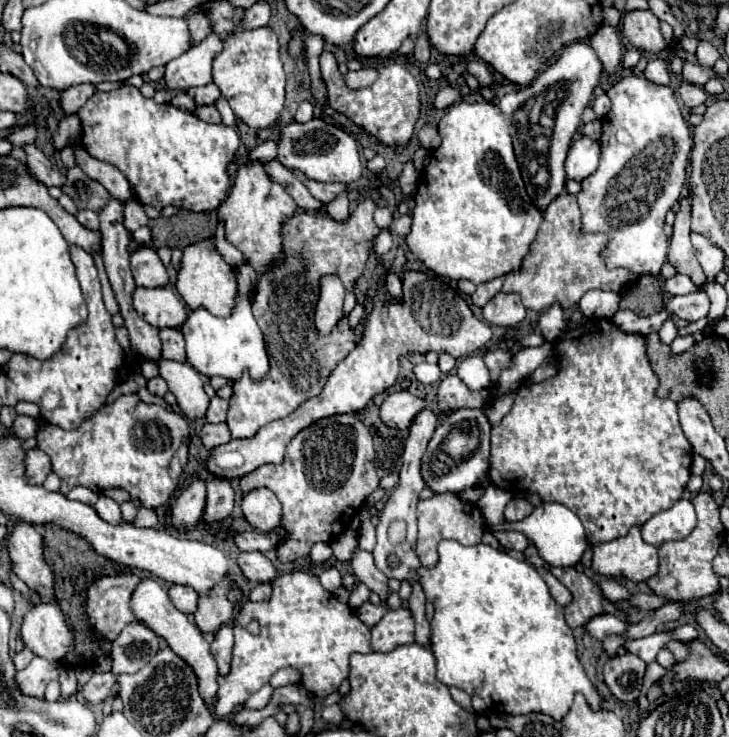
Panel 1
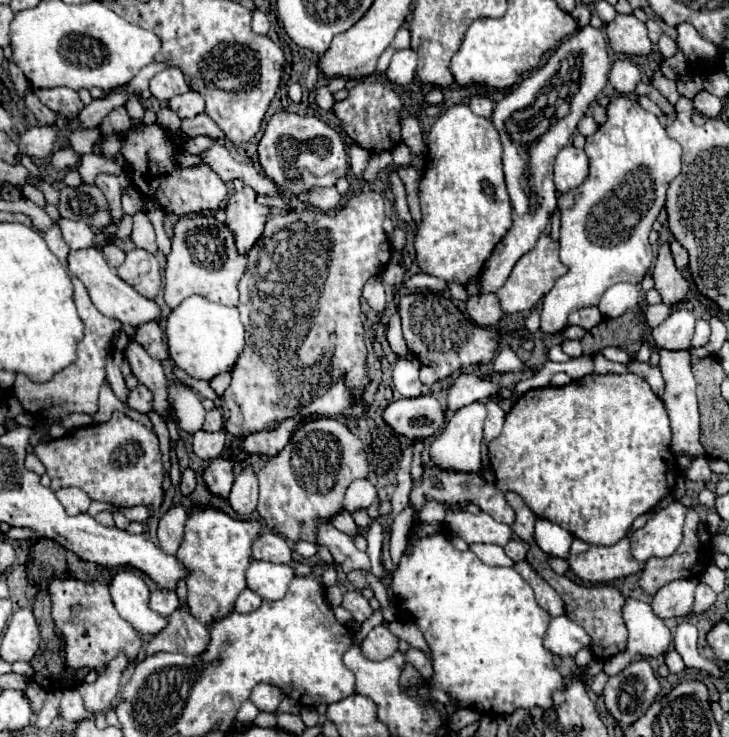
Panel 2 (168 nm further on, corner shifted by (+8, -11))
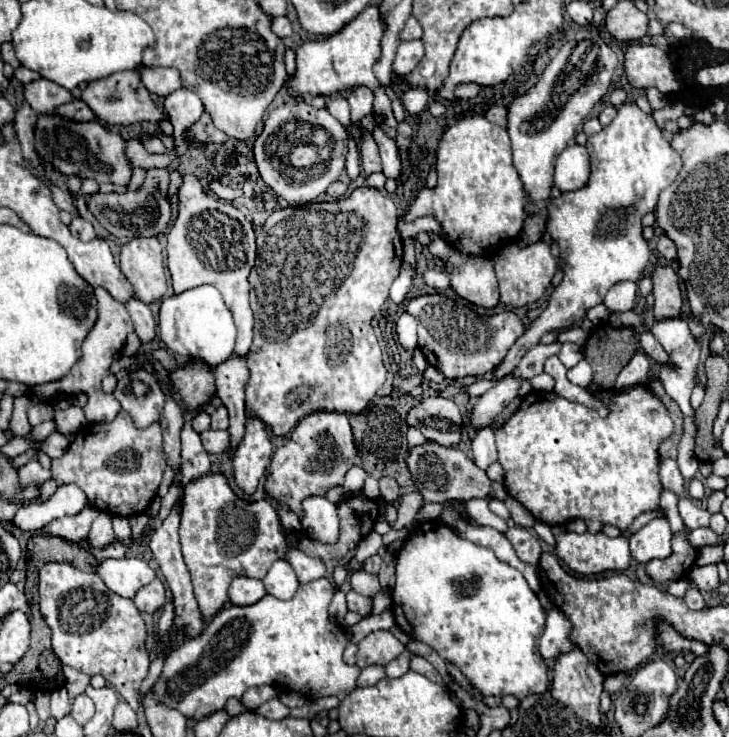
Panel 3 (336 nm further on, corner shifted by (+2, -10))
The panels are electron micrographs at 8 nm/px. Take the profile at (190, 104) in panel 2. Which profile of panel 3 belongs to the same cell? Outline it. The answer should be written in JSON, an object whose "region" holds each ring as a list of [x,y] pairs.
{"region":[[[178,89],[178,91],[174,91],[172,95],[166,97],[164,111],[168,113],[168,117],[174,125],[174,151],[176,151],[176,155],[174,155],[172,163],[166,167],[166,171],[172,173],[172,171],[178,171],[180,159],[188,151],[188,145],[182,139],[182,133],[184,133],[186,127],[194,125],[202,117],[204,105],[192,89]]]}

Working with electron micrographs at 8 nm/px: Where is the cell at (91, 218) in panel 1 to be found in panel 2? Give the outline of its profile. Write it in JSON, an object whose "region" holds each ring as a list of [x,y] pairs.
{"region":[[[62,218],[58,222],[60,230],[62,230],[62,236],[64,236],[64,242],[72,248],[72,250],[78,250],[78,248],[88,248],[94,240],[94,232],[90,230],[90,226],[86,222],[76,222],[76,220],[66,220]]]}

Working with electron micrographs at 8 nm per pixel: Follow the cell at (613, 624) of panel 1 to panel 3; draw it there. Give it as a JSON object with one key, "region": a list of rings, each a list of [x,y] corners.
{"region":[[[552,609],[546,619],[546,629],[540,637],[542,657],[554,659],[562,653],[572,651],[576,647],[576,643],[570,639],[572,629],[574,629],[574,623],[560,609]]]}

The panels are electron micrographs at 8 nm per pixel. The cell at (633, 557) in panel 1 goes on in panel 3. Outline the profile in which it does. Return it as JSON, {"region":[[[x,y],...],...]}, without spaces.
{"region":[[[554,527],[552,529],[554,537],[556,537],[556,553],[558,557],[574,571],[580,575],[598,575],[604,571],[626,571],[632,563],[632,555],[628,549],[628,539],[626,537],[606,537],[604,533],[570,533],[564,527]]]}

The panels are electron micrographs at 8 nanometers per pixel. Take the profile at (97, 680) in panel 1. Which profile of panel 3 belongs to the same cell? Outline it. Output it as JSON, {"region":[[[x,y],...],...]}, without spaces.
{"region":[[[58,689],[52,693],[52,717],[54,719],[62,719],[66,715],[70,715],[72,709],[72,701],[68,699],[66,689]]]}

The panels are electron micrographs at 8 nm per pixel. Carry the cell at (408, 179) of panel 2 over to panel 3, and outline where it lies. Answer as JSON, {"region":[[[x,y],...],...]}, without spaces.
{"region":[[[430,233],[430,245],[428,251],[432,255],[438,255],[446,261],[446,273],[450,275],[452,281],[452,289],[466,301],[484,307],[484,309],[494,309],[498,305],[498,279],[496,279],[496,271],[494,271],[494,263],[488,257],[474,257],[474,255],[464,255],[458,253],[454,247],[450,247],[446,241],[442,241],[436,233]]]}

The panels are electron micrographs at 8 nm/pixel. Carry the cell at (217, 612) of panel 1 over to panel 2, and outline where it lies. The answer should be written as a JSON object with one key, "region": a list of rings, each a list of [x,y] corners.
{"region":[[[212,506],[190,508],[178,558],[188,570],[188,606],[202,624],[210,626],[232,612],[234,600],[246,588],[246,568],[252,562],[252,544],[260,530],[260,520],[236,520]]]}

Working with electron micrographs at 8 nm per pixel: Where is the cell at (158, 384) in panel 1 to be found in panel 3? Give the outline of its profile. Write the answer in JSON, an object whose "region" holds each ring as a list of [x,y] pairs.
{"region":[[[134,371],[118,381],[114,397],[122,409],[130,413],[136,427],[148,427],[160,419],[164,407],[164,391],[156,377],[148,371]]]}

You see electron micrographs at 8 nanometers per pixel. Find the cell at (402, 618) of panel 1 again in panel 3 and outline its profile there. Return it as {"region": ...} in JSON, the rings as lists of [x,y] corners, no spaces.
{"region":[[[372,631],[358,643],[358,667],[364,665],[388,665],[406,647],[390,631]]]}

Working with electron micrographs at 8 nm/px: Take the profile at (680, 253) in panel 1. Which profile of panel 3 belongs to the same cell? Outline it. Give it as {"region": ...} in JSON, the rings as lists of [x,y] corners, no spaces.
{"region":[[[658,265],[654,275],[654,315],[658,319],[668,319],[668,317],[678,317],[682,309],[682,291],[680,291],[680,277],[670,265]]]}

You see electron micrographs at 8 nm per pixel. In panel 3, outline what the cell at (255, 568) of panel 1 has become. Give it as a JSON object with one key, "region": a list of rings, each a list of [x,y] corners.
{"region":[[[278,559],[262,579],[266,591],[276,599],[292,599],[298,589],[298,579],[288,561]]]}

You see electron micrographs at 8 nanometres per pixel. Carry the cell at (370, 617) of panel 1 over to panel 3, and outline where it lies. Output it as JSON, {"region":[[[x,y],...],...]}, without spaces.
{"region":[[[348,591],[348,609],[360,613],[362,617],[368,617],[372,613],[372,599],[366,595],[360,595],[356,591]]]}

